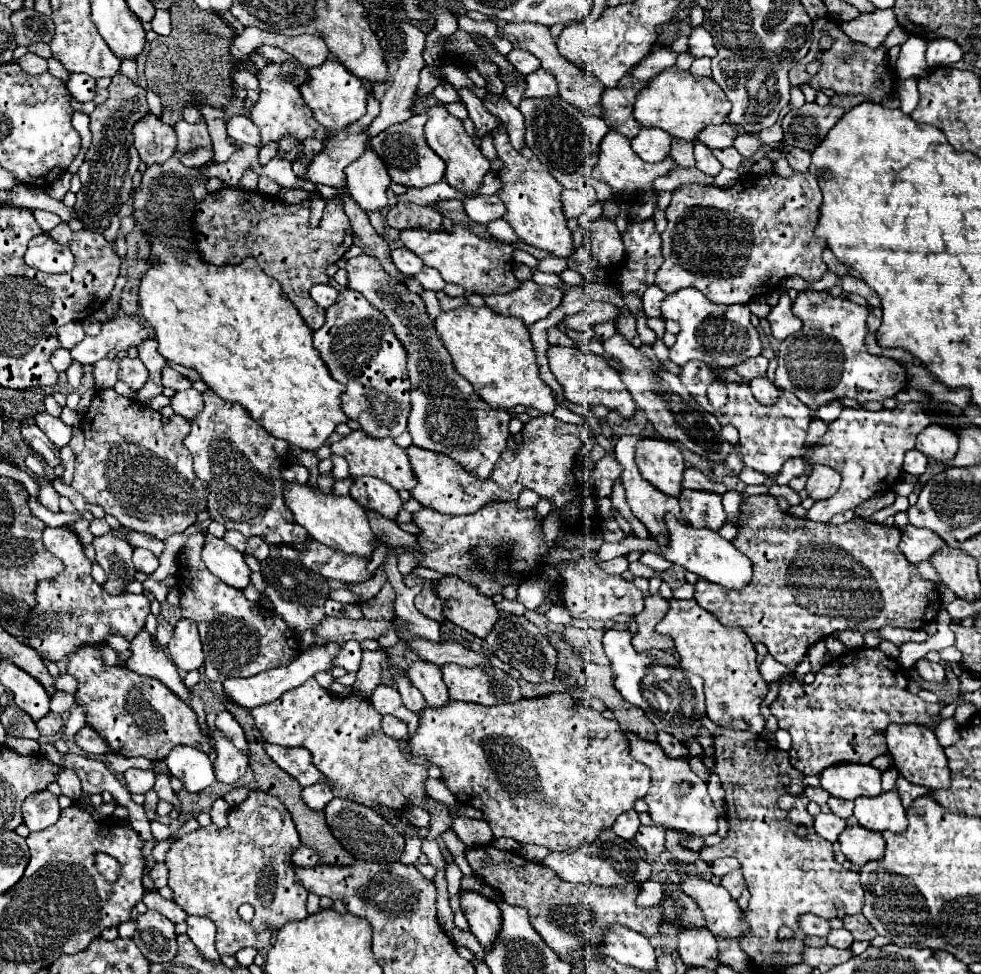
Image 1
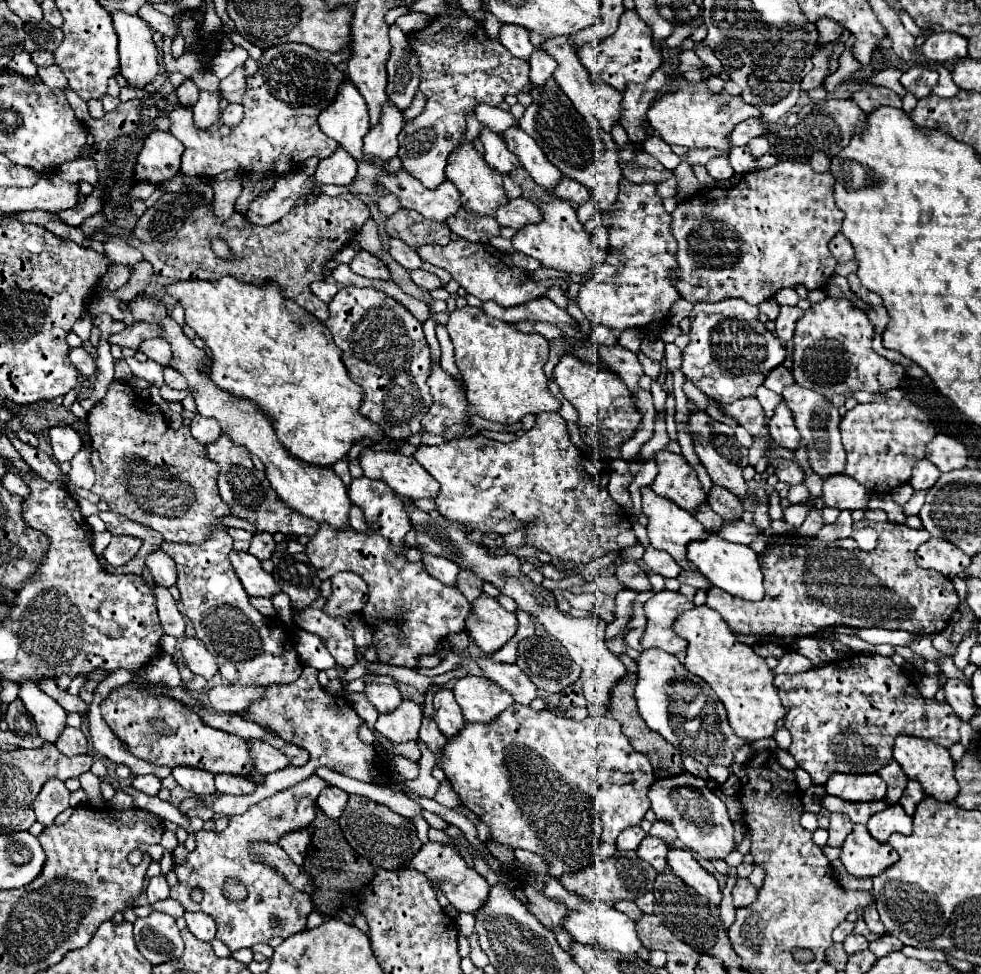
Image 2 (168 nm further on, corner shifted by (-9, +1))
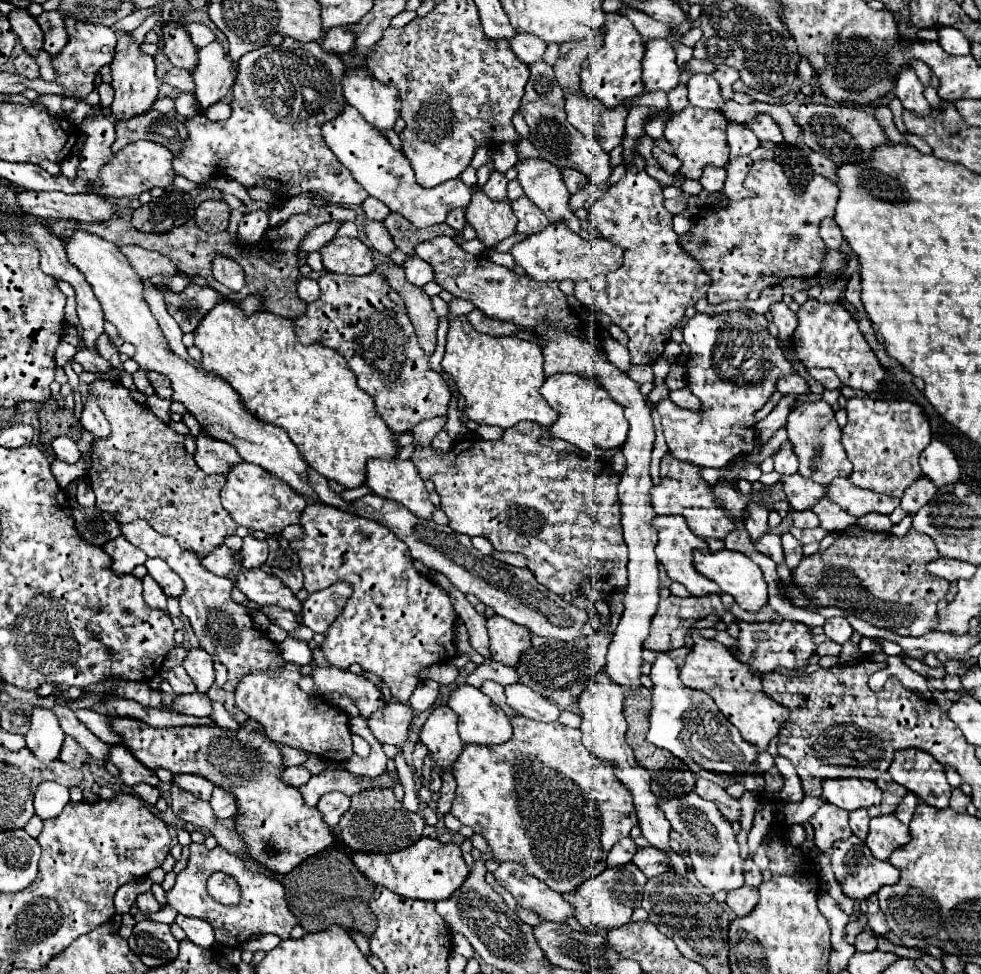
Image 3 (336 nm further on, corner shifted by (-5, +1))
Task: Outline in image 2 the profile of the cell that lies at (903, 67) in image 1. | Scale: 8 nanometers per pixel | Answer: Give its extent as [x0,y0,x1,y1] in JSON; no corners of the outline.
[929,63,959,97]

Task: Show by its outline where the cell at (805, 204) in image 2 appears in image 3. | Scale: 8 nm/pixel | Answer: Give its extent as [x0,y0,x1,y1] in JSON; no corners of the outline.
[679,161,839,305]

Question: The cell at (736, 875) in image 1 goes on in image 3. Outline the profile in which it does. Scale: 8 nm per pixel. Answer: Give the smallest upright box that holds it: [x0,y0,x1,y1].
[727,885,759,917]

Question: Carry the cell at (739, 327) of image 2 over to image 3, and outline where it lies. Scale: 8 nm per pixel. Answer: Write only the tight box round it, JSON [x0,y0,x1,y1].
[657,311,793,467]

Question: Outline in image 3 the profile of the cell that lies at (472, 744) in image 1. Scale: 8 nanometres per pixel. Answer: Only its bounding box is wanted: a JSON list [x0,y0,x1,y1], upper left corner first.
[451,713,637,893]

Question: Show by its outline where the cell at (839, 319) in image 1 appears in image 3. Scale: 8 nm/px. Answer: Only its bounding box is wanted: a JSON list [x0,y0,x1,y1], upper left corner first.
[793,299,887,393]

